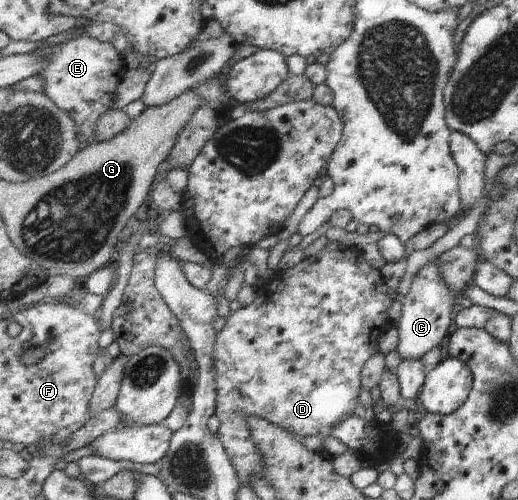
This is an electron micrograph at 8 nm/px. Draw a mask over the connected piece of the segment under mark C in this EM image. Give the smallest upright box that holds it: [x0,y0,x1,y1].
[396,257,458,361]

